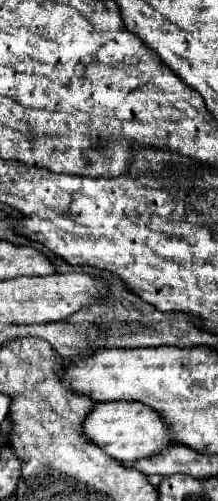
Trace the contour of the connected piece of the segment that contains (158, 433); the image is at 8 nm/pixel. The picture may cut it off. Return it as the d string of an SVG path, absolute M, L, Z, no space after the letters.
M138 401L98 403L86 419L84 435L100 449L104 449L110 457L116 457L126 463L142 461L142 457L154 457L176 445L176 441L168 437L170 429L168 425L164 425L162 415L154 413L152 409L148 409L148 405L142 405Z

